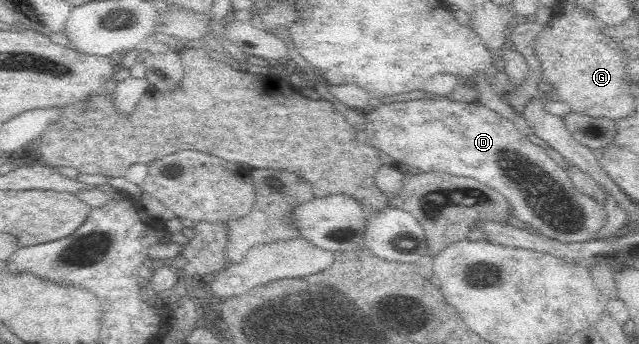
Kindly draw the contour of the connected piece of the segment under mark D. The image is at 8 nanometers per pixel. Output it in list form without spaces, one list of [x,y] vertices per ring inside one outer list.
[[[409,100],[409,102],[393,102],[381,104],[379,108],[367,108],[365,116],[367,128],[365,134],[369,144],[377,150],[389,154],[393,160],[403,162],[411,168],[419,168],[423,172],[441,170],[447,174],[463,174],[479,180],[505,194],[509,204],[513,206],[513,216],[536,230],[536,234],[561,242],[591,240],[596,232],[607,222],[604,206],[595,199],[581,194],[570,181],[565,170],[547,151],[539,145],[527,141],[526,136],[515,127],[507,116],[487,108],[462,101],[443,100]]]

